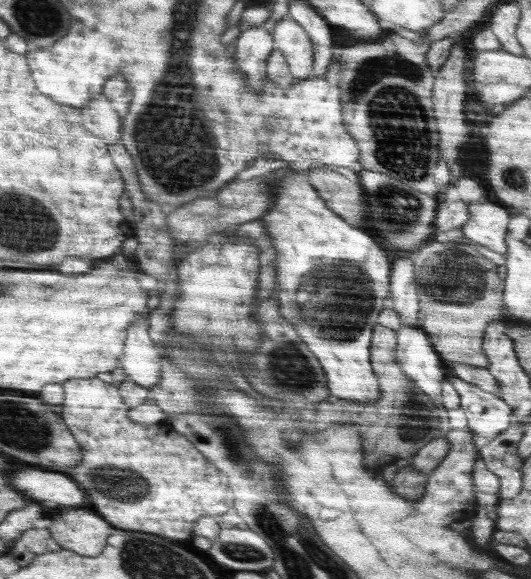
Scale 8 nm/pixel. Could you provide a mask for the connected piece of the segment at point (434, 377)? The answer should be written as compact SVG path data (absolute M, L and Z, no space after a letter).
M402 325L396 331L396 340L398 343L396 347L396 358L400 370L409 377L408 381L413 381L413 385L417 389L421 389L429 397L429 401L435 404L435 413L437 413L437 419L439 419L439 422L437 422L438 432L436 438L447 435L451 430L449 430L447 409L441 404L441 385L446 378L446 371L441 357L439 357L436 349L432 346L428 333L421 327L414 328Z

